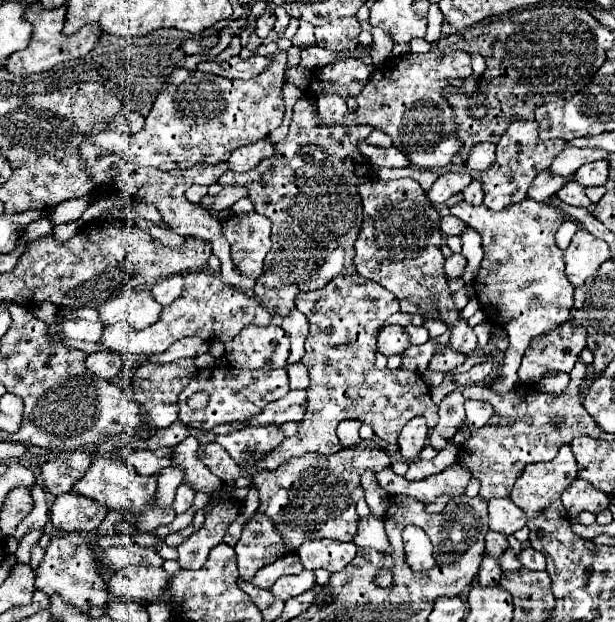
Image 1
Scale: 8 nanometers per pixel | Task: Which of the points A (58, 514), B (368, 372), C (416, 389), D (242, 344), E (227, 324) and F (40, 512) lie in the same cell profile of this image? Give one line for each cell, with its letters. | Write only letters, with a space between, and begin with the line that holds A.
A
B C
D
E
F

